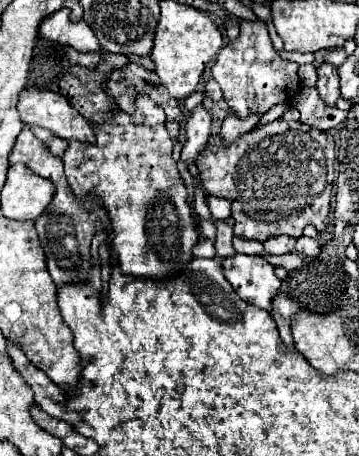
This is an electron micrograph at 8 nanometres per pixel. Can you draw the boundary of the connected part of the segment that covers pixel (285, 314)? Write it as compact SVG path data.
M278 291L278 293L274 295L270 315L272 315L274 323L278 325L278 331L280 331L282 341L284 341L288 347L294 345L294 343L292 343L292 333L290 333L290 321L292 321L292 315L294 315L296 311L298 311L298 305L296 305L286 293Z

